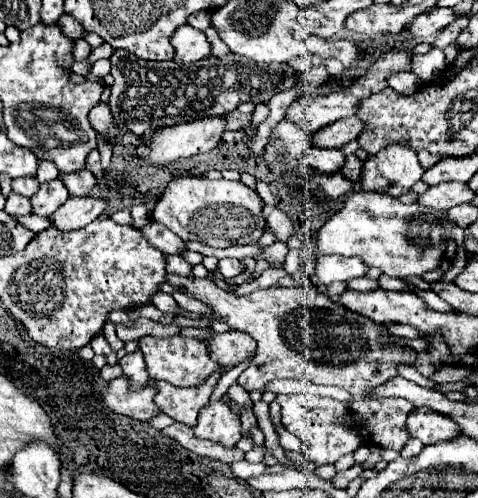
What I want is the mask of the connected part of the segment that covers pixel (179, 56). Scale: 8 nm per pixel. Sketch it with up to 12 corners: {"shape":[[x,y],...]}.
{"shape":[[190,24],[170,42],[176,62],[202,60],[212,52],[206,34]]}

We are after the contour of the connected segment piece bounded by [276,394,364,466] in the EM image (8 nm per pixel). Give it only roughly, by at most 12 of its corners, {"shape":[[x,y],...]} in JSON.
{"shape":[[278,394],[284,428],[316,466],[364,440],[332,398]]}

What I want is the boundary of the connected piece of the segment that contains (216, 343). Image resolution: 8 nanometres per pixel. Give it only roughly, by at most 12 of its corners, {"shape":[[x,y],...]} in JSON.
{"shape":[[212,332],[208,354],[220,366],[252,358],[256,342],[244,332]]}

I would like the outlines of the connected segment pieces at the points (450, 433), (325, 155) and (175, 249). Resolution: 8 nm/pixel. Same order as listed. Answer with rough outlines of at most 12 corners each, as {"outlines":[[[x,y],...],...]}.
{"outlines":[[[430,408],[408,418],[414,438],[426,444],[452,440],[456,422]],[[312,146],[304,160],[316,172],[334,174],[344,164],[340,150]],[[150,220],[140,232],[164,254],[184,252],[180,236]]]}

